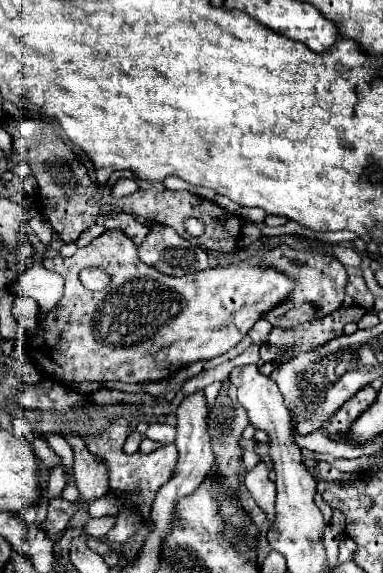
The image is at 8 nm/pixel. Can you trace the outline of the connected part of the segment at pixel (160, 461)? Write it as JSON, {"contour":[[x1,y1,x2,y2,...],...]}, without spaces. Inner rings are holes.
{"contour":[[116,419,114,427,106,429,102,435,96,435,96,437,86,437,86,447,100,459,106,461,106,467,110,471,110,485,112,489,118,489,122,491,122,501,126,499,134,499,138,505,140,505,140,513,144,515,144,519,148,517,150,513,150,505,156,497,156,491,170,479,172,471,174,471,174,465,176,465,176,459,178,459,178,451,174,445,164,445,156,451,152,451,150,455,140,455,140,453,134,453,134,455,126,455,122,451,122,445,126,441,126,437,130,435,130,427,128,427,128,421,126,419]]}

